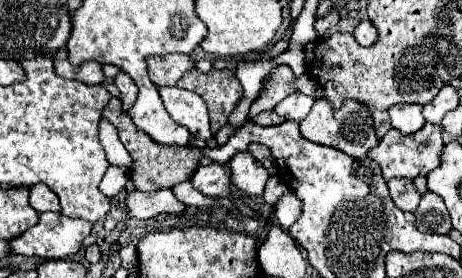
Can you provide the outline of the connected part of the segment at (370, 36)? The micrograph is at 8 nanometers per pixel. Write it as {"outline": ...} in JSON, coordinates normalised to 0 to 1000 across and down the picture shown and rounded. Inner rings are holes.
{"outline":[[[784,72],[779,86],[771,86],[766,101],[766,137],[784,158],[784,165],[801,165],[814,144],[814,101],[805,94],[801,72]]]}

